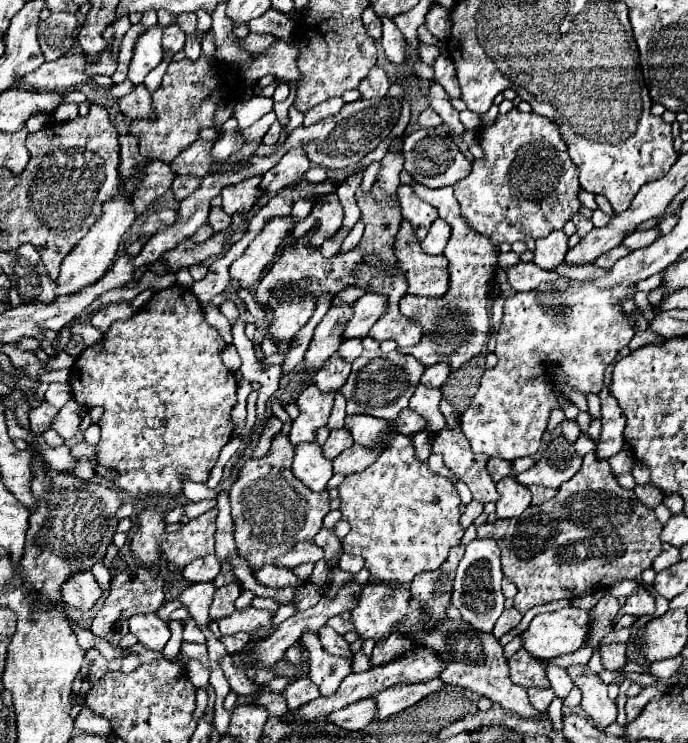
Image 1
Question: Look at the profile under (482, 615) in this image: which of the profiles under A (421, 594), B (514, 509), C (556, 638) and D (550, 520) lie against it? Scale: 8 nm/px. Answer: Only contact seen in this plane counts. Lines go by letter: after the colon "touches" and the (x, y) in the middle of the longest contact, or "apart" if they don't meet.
A: touches (456, 569)
B: apart
C: apart
D: touches (499, 556)

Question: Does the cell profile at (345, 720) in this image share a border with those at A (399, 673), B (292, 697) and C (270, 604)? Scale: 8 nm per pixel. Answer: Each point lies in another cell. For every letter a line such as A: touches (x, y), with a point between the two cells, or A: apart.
A: touches (349, 704)
B: apart
C: apart

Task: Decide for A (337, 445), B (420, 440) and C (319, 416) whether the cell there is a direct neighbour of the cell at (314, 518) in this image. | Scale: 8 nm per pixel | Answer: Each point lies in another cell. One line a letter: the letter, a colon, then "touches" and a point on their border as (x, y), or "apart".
A: apart
B: apart
C: touches (290, 442)

